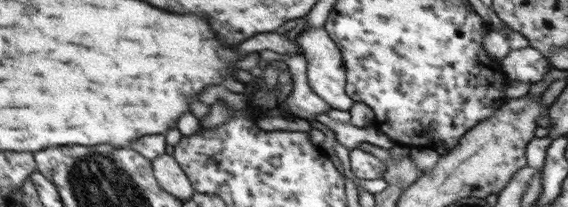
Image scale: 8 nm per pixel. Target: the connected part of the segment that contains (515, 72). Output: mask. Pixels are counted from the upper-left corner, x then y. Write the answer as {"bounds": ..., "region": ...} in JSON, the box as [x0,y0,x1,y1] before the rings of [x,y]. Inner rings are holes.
{"bounds":[499,47,549,85],"region":[[[530,47],[525,50],[511,49],[499,62],[499,66],[508,81],[526,82],[530,85],[547,78],[547,72],[549,72],[549,60],[540,52],[533,53]]]}

